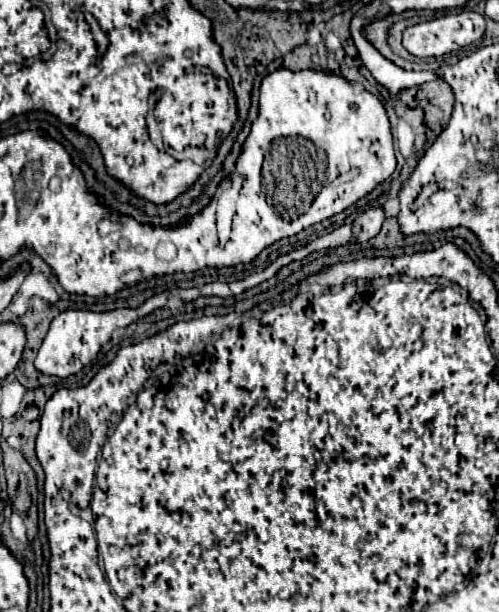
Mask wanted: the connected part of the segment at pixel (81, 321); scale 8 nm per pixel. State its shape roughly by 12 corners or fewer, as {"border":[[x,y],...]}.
{"border":[[169,291],[137,309],[67,309],[53,319],[35,367],[79,373],[117,327],[165,307]]}

